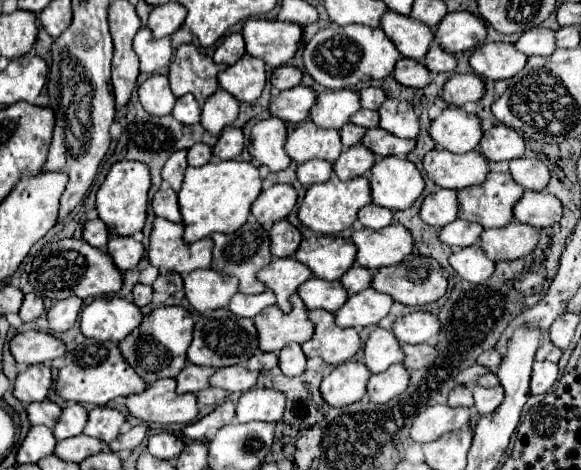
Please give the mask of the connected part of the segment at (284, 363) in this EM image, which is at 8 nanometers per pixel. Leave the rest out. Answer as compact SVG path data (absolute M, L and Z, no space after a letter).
M292 342L278 354L278 366L284 376L298 376L306 370L306 356L300 344Z

